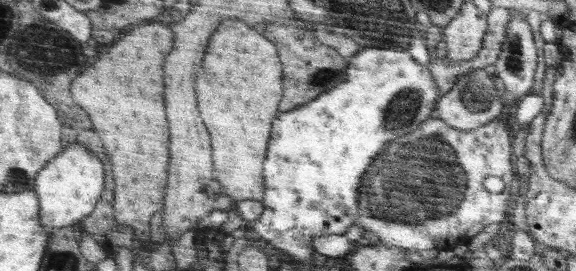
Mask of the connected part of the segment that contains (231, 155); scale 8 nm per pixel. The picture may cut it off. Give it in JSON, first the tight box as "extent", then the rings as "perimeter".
{"extent":[195,20,283,202],"perimeter":[[[224,20],[217,31],[211,49],[207,49],[207,61],[203,61],[199,85],[195,85],[195,89],[199,89],[203,121],[207,121],[211,141],[215,141],[215,173],[219,173],[224,193],[236,202],[247,199],[262,201],[265,191],[263,161],[271,137],[271,121],[283,113],[277,107],[283,97],[281,63],[275,45],[249,29],[244,21]]]}

